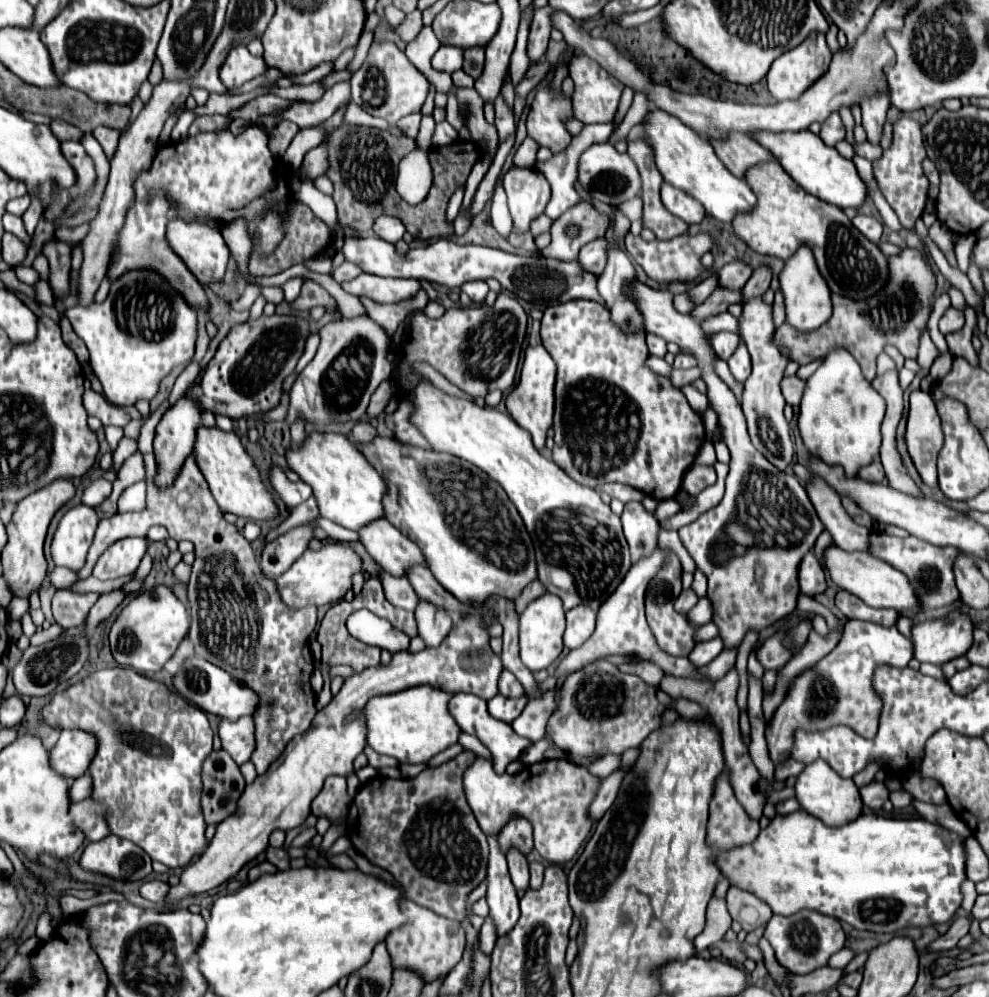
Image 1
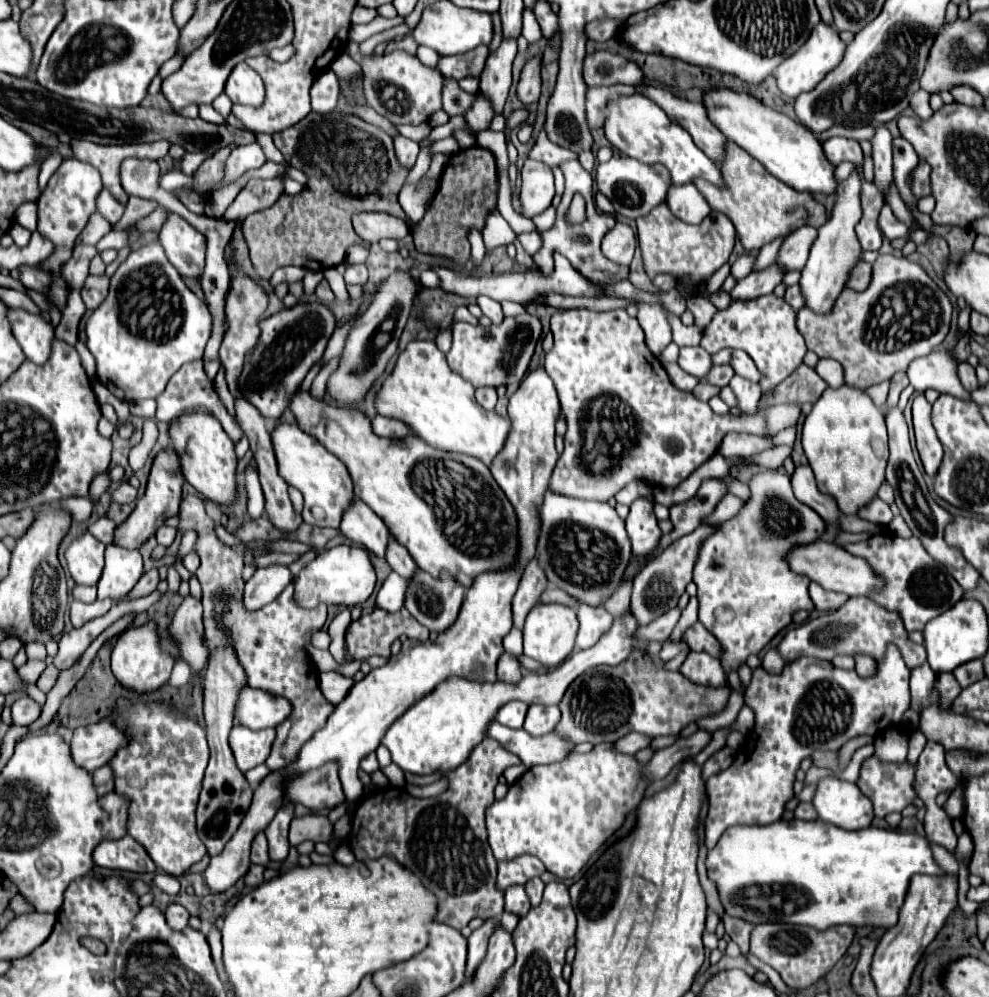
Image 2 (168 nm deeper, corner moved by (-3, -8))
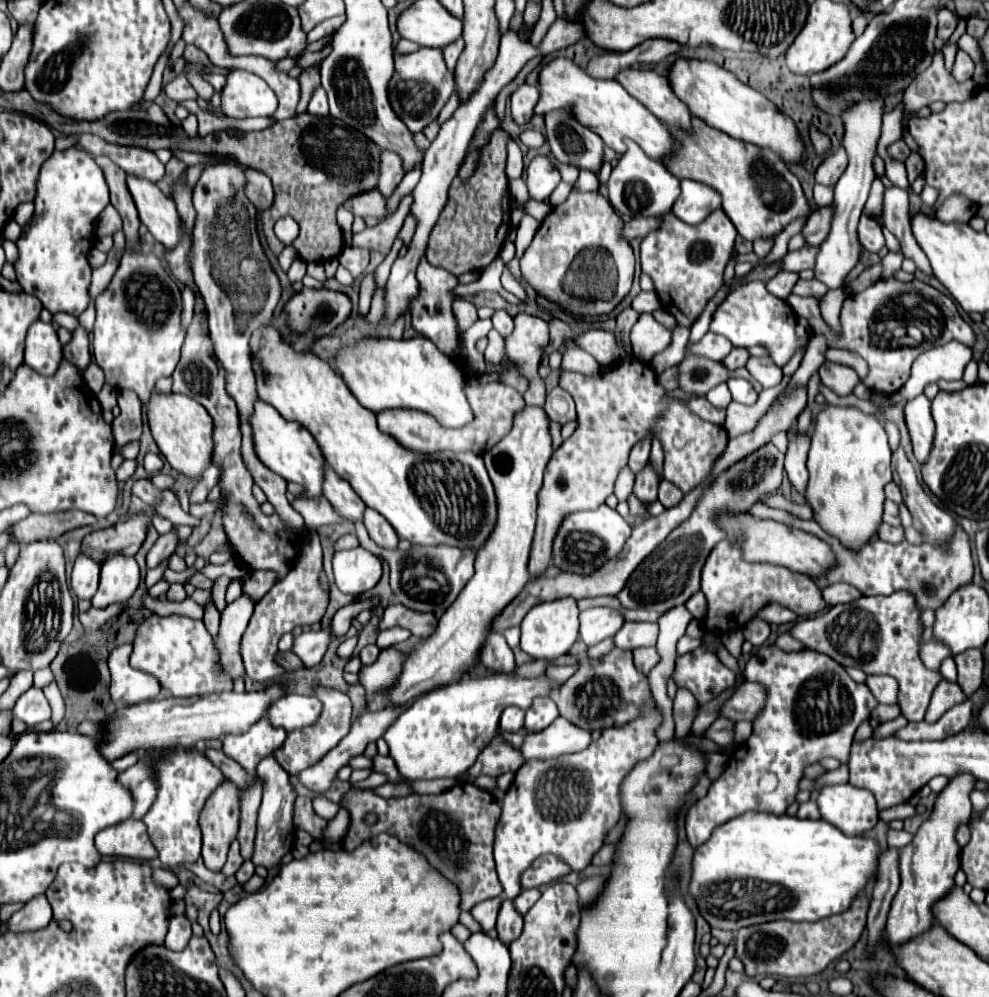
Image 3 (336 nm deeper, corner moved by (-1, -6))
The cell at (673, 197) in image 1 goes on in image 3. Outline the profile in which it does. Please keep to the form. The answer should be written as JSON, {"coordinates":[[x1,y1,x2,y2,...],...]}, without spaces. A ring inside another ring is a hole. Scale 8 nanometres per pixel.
{"coordinates":[[681,180,681,194,673,204,673,214,687,224,699,224,719,206,721,198,715,190,699,182]]}

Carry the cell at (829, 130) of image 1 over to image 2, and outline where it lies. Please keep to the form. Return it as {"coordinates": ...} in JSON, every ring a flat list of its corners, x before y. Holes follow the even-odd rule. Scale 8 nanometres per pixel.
{"coordinates":[[829,138,827,142,823,142,823,150,827,160,837,166,841,162,853,162,855,166,863,165,863,152,857,140,849,140,849,138]]}

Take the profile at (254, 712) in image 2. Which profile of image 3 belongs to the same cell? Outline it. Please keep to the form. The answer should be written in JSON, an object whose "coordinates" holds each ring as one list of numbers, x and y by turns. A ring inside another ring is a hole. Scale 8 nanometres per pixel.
{"coordinates":[[289,694,279,698,277,702,273,702,263,718,271,720,273,726,281,726,287,732,295,730,295,728,303,728,309,726,317,720,321,712,321,702,315,696,297,696,297,694]]}

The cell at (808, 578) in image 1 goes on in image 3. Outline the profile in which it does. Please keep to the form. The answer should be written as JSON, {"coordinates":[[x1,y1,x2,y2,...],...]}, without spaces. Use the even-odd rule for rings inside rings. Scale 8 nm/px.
{"coordinates":[[829,584,821,590,823,594,823,600,829,604,829,606,835,606,835,604,843,604,843,602,853,602,855,598,859,598,859,590,855,590,853,586,849,584]]}

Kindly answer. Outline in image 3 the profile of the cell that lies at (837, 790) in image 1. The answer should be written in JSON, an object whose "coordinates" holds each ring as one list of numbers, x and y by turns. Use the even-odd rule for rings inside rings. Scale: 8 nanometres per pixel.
{"coordinates":[[851,784,821,788,817,804,821,818,839,826,845,834,865,834,879,820,875,796]]}

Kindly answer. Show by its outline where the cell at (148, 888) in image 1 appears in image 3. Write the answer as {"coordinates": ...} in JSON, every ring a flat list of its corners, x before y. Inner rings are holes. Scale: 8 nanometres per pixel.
{"coordinates":[[185,914,169,916,169,930,165,936,165,946,169,950,183,950,191,938,191,922]]}

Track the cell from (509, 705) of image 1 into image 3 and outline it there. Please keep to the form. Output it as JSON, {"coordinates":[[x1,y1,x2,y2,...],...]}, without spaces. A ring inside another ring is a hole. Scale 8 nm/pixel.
{"coordinates":[[509,706,501,714,499,728,507,730,507,732,519,732,523,728,523,718,525,718,525,710,521,710,517,706]]}

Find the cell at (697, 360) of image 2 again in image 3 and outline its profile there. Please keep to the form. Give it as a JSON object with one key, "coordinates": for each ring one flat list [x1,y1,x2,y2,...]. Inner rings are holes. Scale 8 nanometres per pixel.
{"coordinates":[[707,332,699,342,691,344,689,354,701,356,701,358,711,358,713,362,721,362,731,350,733,350,733,344,727,338]]}

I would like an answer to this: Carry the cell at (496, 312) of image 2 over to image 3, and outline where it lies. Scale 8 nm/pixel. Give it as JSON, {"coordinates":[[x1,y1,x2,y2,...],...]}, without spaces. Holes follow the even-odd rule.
{"coordinates":[[495,310,493,314,493,328,501,334,501,336,507,336,511,330,513,330,513,318,505,312,505,310]]}

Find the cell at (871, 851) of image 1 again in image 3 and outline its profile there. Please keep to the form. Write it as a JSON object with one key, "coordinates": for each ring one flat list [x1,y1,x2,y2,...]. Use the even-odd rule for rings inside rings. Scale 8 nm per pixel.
{"coordinates":[[747,812,719,826,711,838,695,848,691,894,699,902,703,918,711,928,737,932,739,928,771,920,817,922,849,910,851,902,877,878,881,846,869,836,845,836,825,820,801,820,797,816,775,816,765,812]]}

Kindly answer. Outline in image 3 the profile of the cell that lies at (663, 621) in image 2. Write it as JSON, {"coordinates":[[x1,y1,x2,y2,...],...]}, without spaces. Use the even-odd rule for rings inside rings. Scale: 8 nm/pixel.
{"coordinates":[[625,622,615,634,615,646,623,650,635,650,641,646,655,646,659,634,657,622]]}

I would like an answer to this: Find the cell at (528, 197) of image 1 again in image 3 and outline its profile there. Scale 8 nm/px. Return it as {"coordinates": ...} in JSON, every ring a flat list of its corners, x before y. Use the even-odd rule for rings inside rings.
{"coordinates":[[535,156,531,160,527,168,527,190,533,200,543,202,545,198,549,198,559,182,561,176,557,168,545,156]]}

